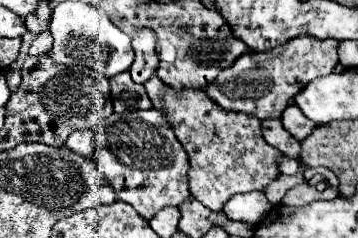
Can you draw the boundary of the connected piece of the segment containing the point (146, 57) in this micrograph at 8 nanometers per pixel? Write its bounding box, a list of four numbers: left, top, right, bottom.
[131,31,159,83]

